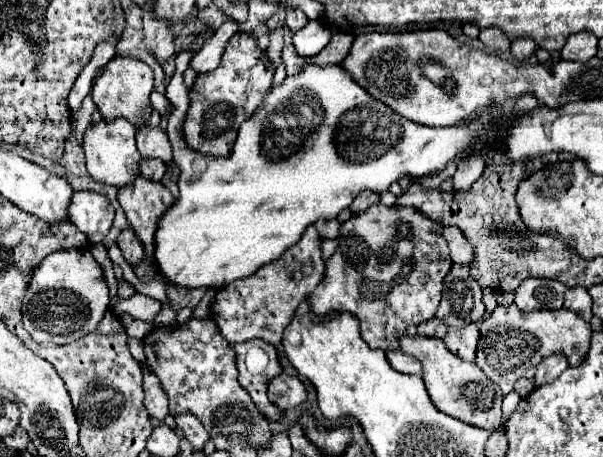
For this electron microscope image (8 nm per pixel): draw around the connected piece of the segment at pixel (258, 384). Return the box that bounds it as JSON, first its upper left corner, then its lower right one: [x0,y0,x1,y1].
[230,338,284,422]

